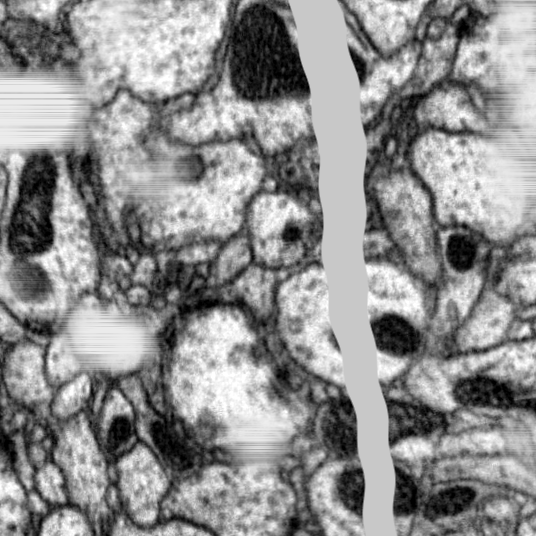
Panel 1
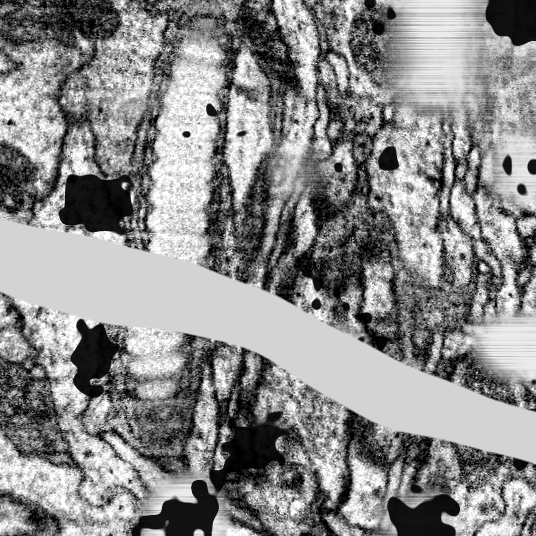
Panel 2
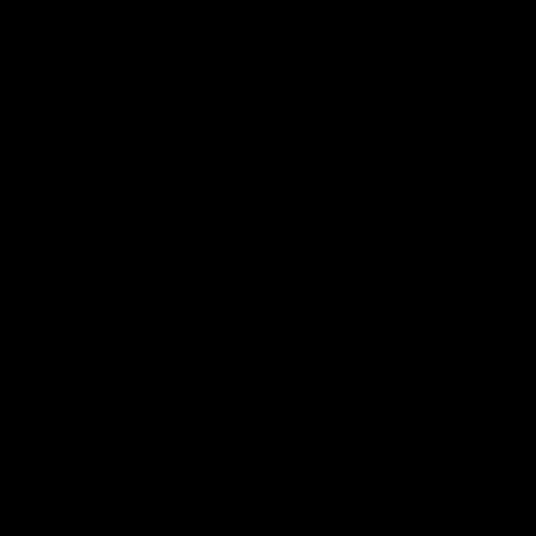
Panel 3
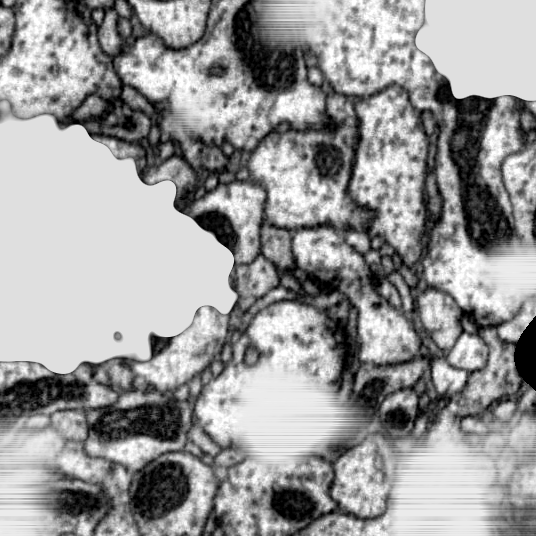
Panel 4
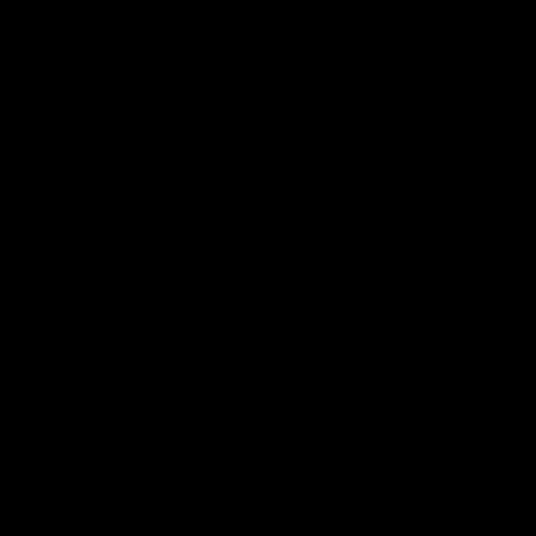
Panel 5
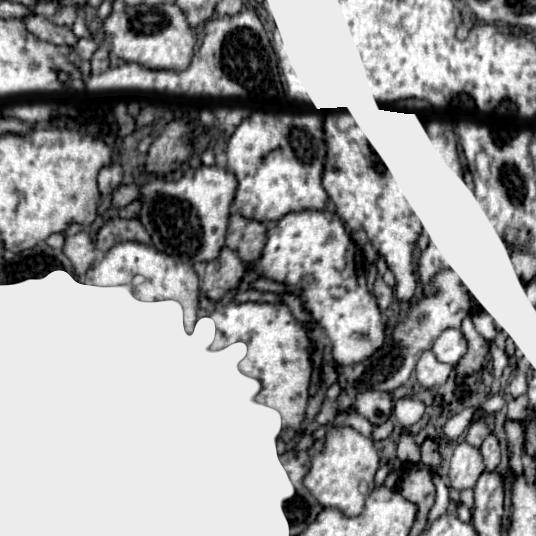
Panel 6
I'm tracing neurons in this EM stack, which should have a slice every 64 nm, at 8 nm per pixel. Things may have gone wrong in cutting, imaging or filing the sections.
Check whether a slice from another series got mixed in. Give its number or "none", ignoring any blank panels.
2

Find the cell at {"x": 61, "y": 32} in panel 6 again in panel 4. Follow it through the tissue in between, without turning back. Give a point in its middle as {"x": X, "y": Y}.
{"x": 97, "y": 0}

